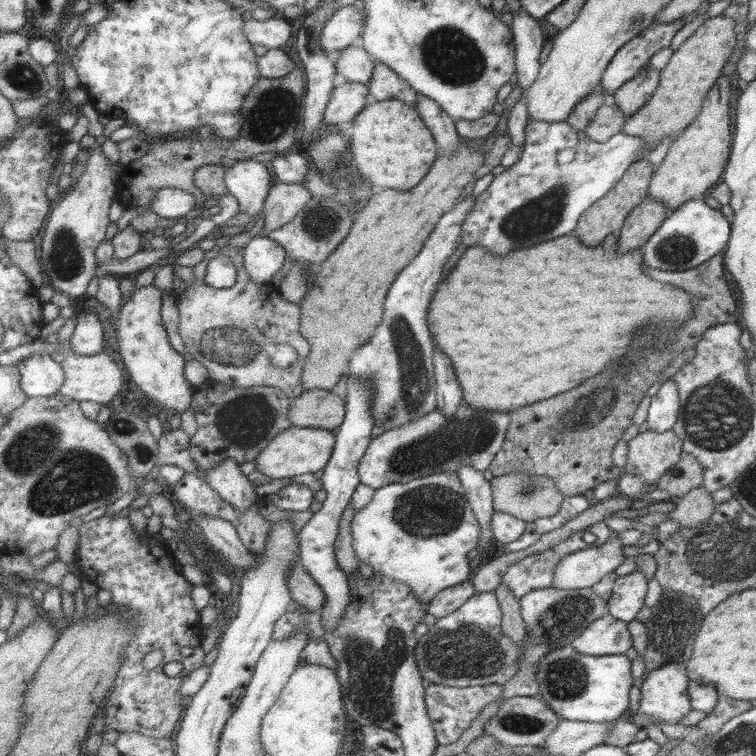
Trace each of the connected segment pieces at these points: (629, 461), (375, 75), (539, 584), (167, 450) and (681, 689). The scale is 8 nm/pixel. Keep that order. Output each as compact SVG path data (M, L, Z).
M647 429L628 441L626 463L621 471L640 476L647 486L655 484L680 459L681 453L681 439L672 429L660 433Z
M373 59L373 72L367 82L367 91L371 101L401 100L403 104L414 107L417 94L409 84L402 80L383 64Z
M603 521L593 523L591 526L585 528L585 530L588 530L591 534L596 536L596 541L593 544L587 544L581 539L581 536L583 536L582 531L574 532L569 538L563 540L563 542L559 541L554 548L545 550L543 553L535 553L526 558L521 558L521 560L515 562L515 564L511 564L503 574L500 584L505 585L517 601L519 601L523 595L527 595L527 593L531 591L550 588L551 585L553 585L553 571L555 571L555 567L559 565L559 561L561 561L563 557L588 547L597 547L606 538L610 537L611 532L609 527L607 527Z
M181 427L160 434L157 464L145 476L146 481L157 478L158 468L163 465L173 465L196 474L196 465L187 454L187 437Z
M686 661L660 664L641 677L637 712L675 723L691 710L687 693Z

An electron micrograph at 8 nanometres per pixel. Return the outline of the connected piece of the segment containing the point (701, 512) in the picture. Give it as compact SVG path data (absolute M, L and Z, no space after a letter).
M699 485L677 498L674 505L669 519L677 521L680 524L678 529L682 529L706 521L713 514L716 504L711 499L711 493Z

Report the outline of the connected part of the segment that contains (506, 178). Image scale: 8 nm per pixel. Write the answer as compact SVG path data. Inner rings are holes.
M529 119L524 129L525 144L520 157L515 164L495 171L490 184L475 198L471 213L467 213L465 221L461 223L460 237L465 246L481 244L493 254L505 254L509 248L531 246L561 234L569 234L575 228L581 212L587 211L593 202L619 182L627 167L638 159L639 151L643 149L643 142L635 136L617 132L607 141L596 142L587 138L584 132L571 128L565 121L548 123ZM561 150L573 150L573 159L562 164L558 162L557 154Z

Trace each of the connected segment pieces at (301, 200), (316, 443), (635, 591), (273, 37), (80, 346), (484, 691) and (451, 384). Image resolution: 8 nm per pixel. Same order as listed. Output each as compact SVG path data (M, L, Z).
M275 182L269 187L260 211L263 214L264 233L291 222L295 214L311 200L309 191L302 184Z
M291 425L271 437L271 440L268 440L268 443L255 455L255 470L272 479L287 478L305 472L313 474L325 466L334 442L335 437L329 430Z
M637 568L625 576L616 578L609 600L609 615L625 624L635 620L647 594L645 576Z
M278 15L263 21L251 18L243 23L242 31L251 44L259 44L268 49L280 48L291 36L291 26Z
M93 311L79 313L68 340L69 353L92 356L103 351L103 328Z
M425 683L423 700L438 744L446 745L459 739L461 734L469 728L471 722L478 717L481 710L499 699L501 688L502 686L499 686L499 684L457 688L455 686Z
M435 350L433 366L435 366L436 410L442 416L452 418L457 406L461 404L461 388L451 370L451 360L445 354L441 354L439 350Z

